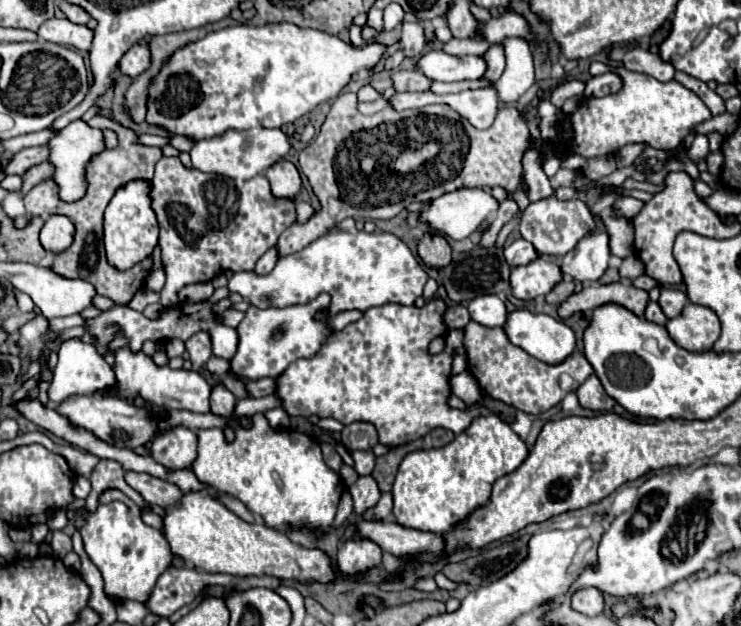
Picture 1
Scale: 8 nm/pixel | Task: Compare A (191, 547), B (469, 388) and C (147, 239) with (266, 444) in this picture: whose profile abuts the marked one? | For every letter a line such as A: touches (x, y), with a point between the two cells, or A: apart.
A: touches (272, 528)
B: apart
C: apart

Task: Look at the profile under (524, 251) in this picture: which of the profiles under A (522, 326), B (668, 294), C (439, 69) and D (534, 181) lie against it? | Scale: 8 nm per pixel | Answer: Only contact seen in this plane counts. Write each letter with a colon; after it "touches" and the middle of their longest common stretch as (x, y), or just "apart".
A: apart
B: apart
C: apart
D: apart

